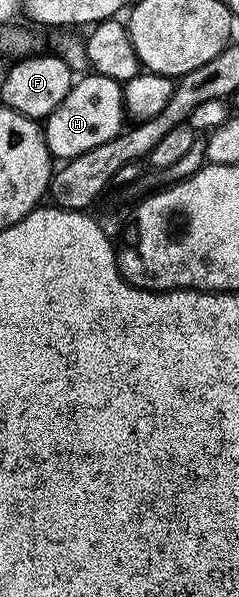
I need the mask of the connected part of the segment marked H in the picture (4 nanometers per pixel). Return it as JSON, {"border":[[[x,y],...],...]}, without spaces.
{"border":[[[94,71],[83,76],[87,75],[72,84],[69,95],[61,99],[57,111],[45,118],[43,138],[47,140],[47,149],[52,158],[66,159],[85,155],[85,151],[93,151],[93,147],[109,143],[109,139],[116,137],[125,128],[122,84]]]}

